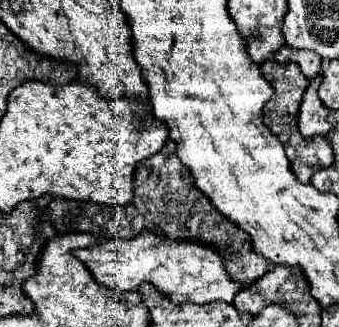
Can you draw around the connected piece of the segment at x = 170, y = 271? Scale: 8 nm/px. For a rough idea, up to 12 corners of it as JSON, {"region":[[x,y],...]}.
{"region":[[142,231],[74,255],[118,293],[152,283],[174,303],[232,303],[206,245]]}

